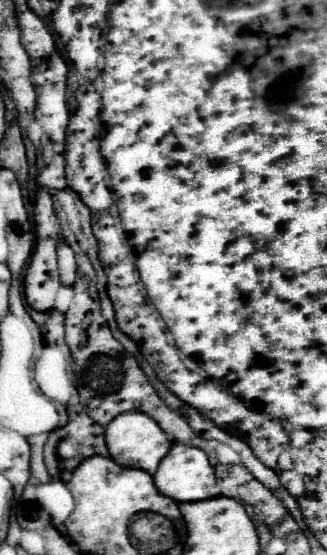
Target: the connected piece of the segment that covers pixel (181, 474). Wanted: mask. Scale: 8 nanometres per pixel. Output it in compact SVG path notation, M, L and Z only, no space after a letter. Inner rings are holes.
M173 444L165 458L161 458L159 468L153 474L153 482L163 496L173 498L175 502L197 502L209 498L209 488L215 486L215 472L203 450L187 444Z

